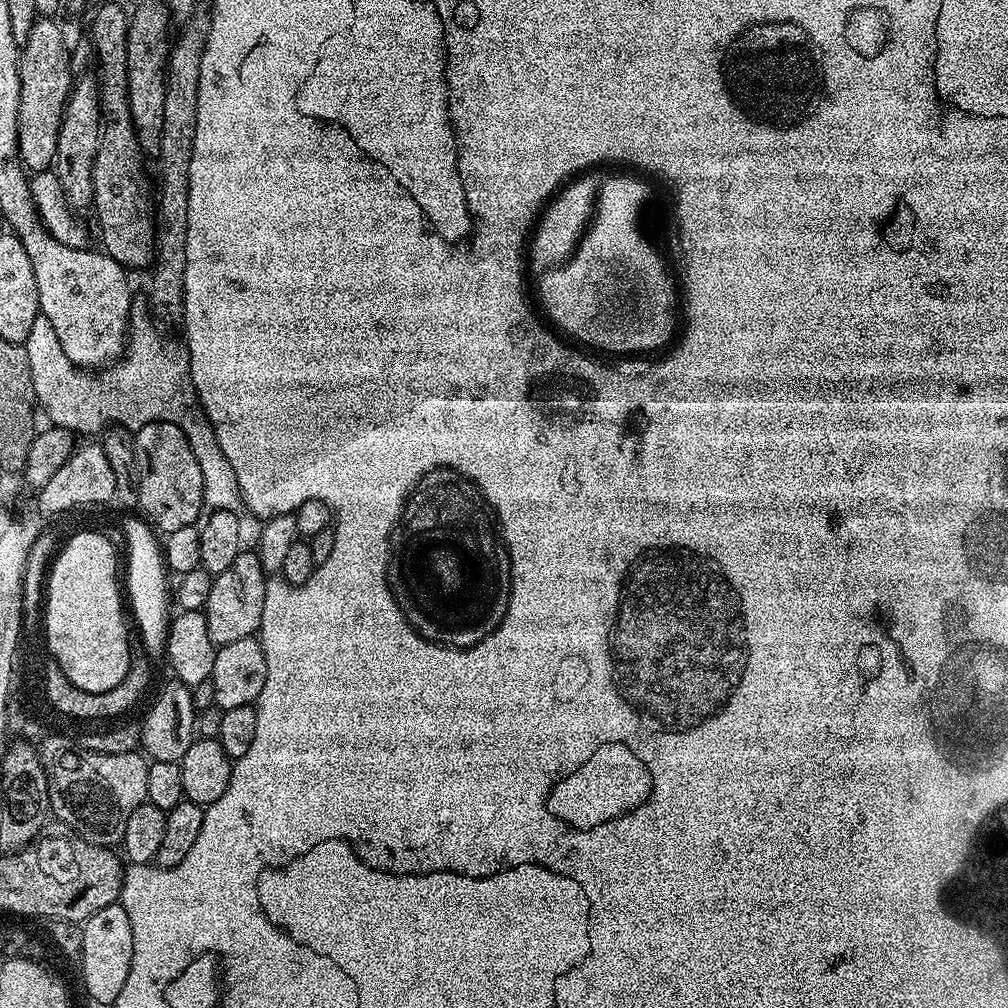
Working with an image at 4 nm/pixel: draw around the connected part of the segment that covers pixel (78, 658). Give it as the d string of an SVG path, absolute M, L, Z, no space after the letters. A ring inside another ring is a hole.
M100 532L68 536L51 563L47 579L52 590L48 636L62 674L66 674L78 690L87 692L105 692L118 686L118 682L126 678L133 653L128 652L122 584L116 581L115 546Z

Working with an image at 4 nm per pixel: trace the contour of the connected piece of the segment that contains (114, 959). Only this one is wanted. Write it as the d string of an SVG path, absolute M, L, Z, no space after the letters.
M119 902L106 906L102 910L98 910L90 919L83 921L82 924L82 950L78 957L78 963L80 963L80 972L84 975L84 988L88 991L88 996L92 1000L97 1000L98 1003L104 1004L104 1006L111 1006L114 1002L114 998L118 998L118 994L122 991L122 985L126 983L126 974L130 974L130 962L134 958L134 934L130 934L130 918L126 918L126 910Z

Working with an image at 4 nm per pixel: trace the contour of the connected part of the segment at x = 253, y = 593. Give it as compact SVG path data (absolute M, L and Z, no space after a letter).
M252 550L241 551L226 570L214 576L210 598L206 598L206 606L202 610L212 643L219 646L238 642L238 638L256 636L262 622L262 602L265 598L266 573L259 555Z

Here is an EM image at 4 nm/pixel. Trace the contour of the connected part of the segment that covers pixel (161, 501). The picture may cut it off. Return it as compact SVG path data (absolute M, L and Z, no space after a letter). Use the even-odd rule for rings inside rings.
M151 420L146 426L135 429L134 445L138 488L140 486L139 511L164 534L196 524L200 520L200 508L205 507L204 487L198 458L194 458L186 434L170 422Z

